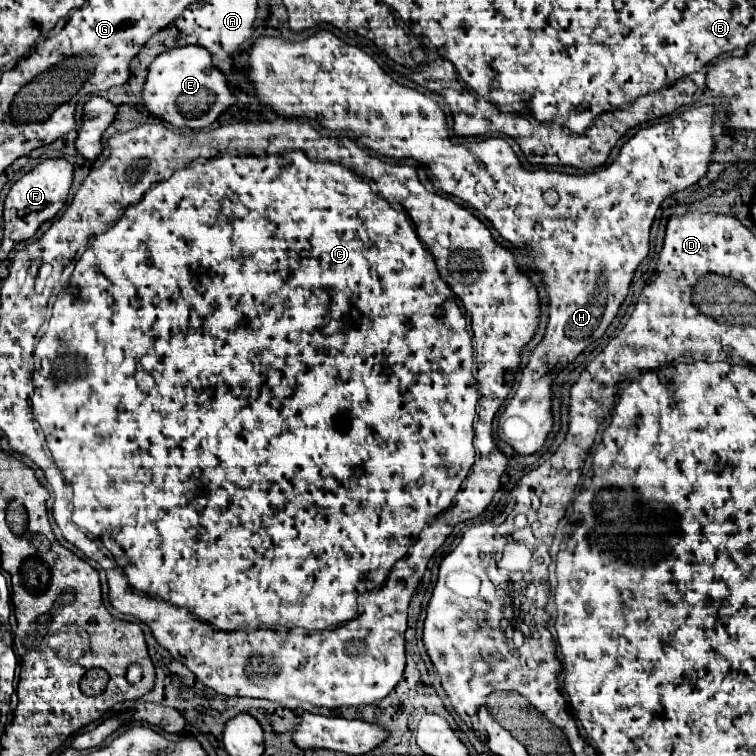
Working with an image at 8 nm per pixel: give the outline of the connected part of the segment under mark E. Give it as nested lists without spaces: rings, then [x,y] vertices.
[[[183,46],[165,50],[153,60],[143,88],[143,102],[153,116],[177,128],[187,126],[193,130],[201,130],[213,124],[227,108],[231,108],[235,104],[235,96],[229,90],[221,70],[213,66],[211,54],[205,48]]]

